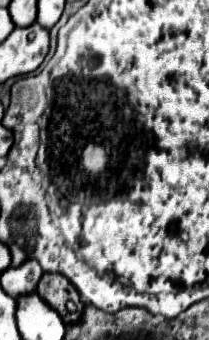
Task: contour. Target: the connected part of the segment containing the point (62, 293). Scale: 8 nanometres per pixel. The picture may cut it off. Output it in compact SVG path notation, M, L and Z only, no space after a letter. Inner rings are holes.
M46 272L40 278L40 286L36 286L36 292L62 316L66 324L74 324L80 320L84 304L80 302L78 290L62 274Z

